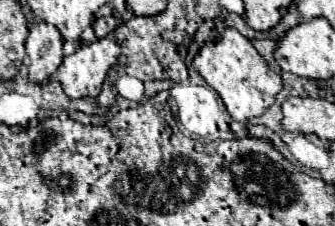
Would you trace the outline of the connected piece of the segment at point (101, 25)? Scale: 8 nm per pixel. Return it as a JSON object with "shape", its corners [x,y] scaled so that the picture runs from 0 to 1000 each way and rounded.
{"shape":[[[301,71],[301,80],[290,80],[290,88],[278,97],[284,159],[290,159],[290,168],[307,168],[307,159],[331,150],[355,106],[361,106],[361,88],[343,80],[343,71],[325,71],[325,80],[307,80],[307,71]]]}

